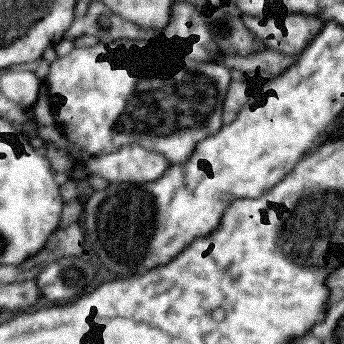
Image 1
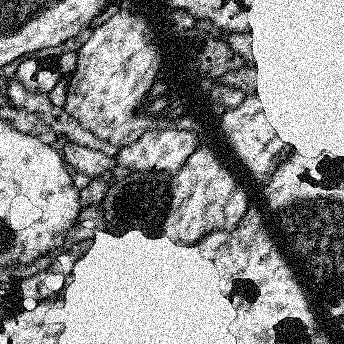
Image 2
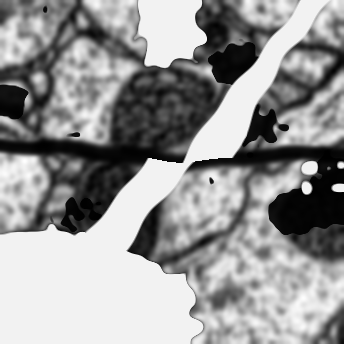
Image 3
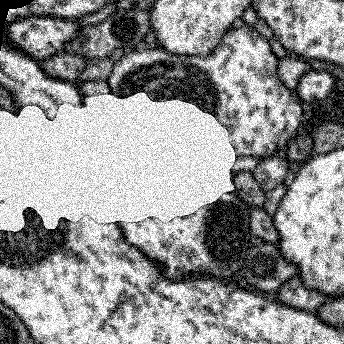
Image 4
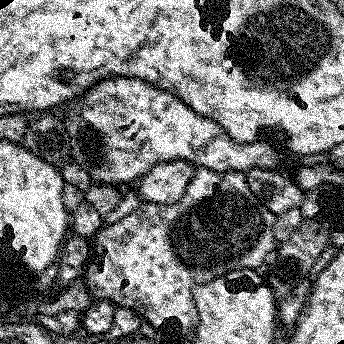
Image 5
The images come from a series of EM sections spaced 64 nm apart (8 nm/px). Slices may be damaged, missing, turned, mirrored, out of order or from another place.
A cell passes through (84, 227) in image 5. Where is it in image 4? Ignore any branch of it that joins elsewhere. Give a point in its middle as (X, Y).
(272, 171)

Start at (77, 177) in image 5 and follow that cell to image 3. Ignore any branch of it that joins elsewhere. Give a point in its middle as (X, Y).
(61, 199)

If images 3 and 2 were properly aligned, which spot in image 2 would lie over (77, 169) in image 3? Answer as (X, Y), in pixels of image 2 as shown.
(105, 188)

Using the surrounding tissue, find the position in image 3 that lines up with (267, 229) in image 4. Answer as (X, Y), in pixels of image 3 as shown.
(59, 198)

